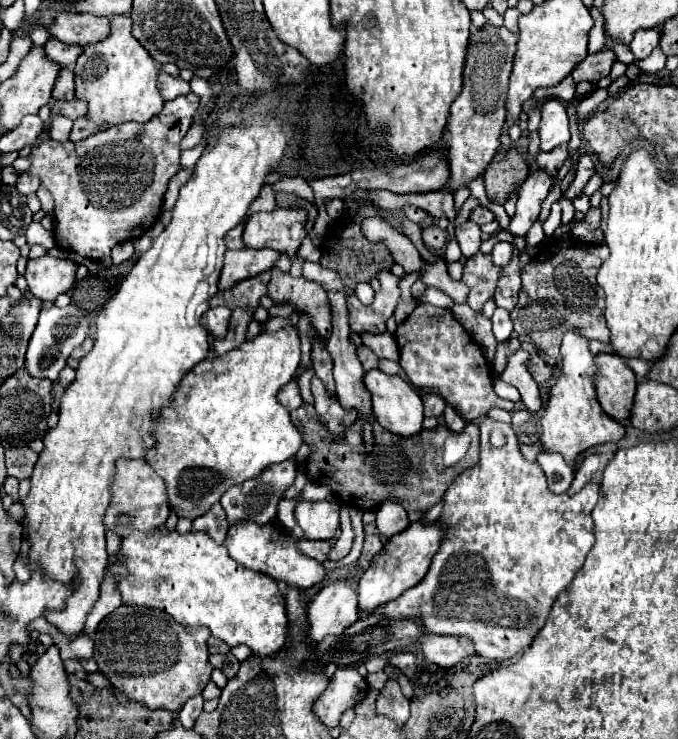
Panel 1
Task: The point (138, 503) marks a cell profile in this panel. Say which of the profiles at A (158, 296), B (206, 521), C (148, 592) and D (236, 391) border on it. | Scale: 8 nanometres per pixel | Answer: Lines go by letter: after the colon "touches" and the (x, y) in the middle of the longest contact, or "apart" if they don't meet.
A: touches (112, 484)
B: apart
C: touches (143, 530)
D: touches (163, 480)

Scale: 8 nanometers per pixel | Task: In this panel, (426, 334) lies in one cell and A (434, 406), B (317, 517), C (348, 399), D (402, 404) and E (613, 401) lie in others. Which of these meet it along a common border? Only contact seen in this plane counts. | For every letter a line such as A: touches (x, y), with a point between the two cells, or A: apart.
A: touches (443, 398)
B: apart
C: apart
D: touches (409, 381)
E: apart

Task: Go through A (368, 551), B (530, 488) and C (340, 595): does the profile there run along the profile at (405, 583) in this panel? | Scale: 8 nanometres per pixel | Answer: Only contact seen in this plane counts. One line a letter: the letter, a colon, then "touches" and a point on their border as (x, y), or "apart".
A: touches (375, 555)
B: touches (422, 578)
C: touches (356, 597)

